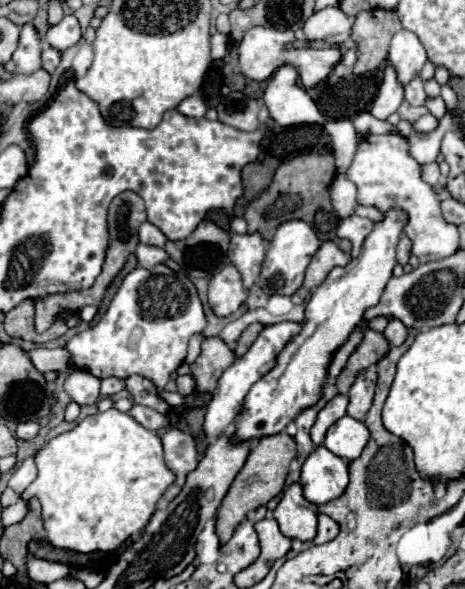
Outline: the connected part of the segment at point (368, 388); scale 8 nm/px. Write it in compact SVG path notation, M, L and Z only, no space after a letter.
M370 366L366 370L362 370L356 378L356 382L352 384L348 398L348 410L346 414L356 418L356 420L364 420L366 412L372 406L372 398L374 398L374 388L376 388L376 366Z

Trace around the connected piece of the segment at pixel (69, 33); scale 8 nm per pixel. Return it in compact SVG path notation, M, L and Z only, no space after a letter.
M64 16L64 20L56 26L50 26L48 32L46 32L46 42L52 46L52 48L58 48L58 50L66 50L70 46L74 46L82 36L82 30L80 30L80 24L76 20L76 16Z

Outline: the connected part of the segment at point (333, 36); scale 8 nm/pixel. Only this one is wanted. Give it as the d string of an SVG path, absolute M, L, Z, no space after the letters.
M328 6L310 16L304 24L306 40L324 40L328 44L344 44L350 40L352 20L336 6Z

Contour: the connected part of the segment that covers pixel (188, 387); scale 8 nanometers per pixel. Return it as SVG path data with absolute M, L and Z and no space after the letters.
M178 376L176 384L178 384L178 392L182 396L190 396L194 392L194 378L192 376Z

